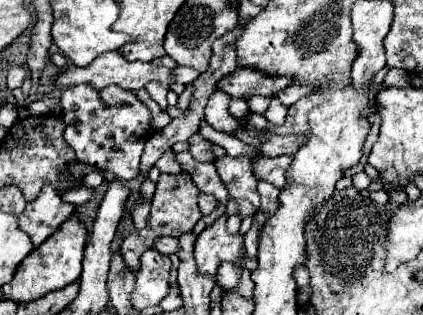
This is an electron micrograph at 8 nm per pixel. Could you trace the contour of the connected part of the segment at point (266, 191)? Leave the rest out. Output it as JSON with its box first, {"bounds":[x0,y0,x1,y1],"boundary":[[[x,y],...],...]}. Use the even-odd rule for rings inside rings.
{"bounds":[257,181,279,223],"boundary":[[[259,181],[257,191],[259,191],[259,195],[261,195],[259,213],[265,215],[265,223],[267,223],[267,219],[275,215],[275,209],[279,209],[279,191],[277,191],[275,185],[271,185],[271,183],[267,183],[267,181]]]}

